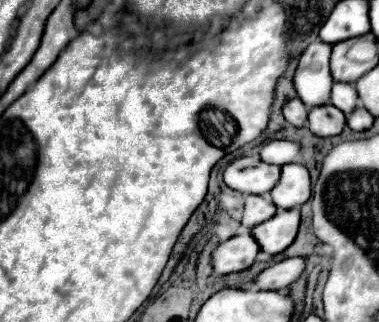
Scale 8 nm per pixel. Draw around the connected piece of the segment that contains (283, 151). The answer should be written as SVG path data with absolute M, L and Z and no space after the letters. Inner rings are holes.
M270 141L262 147L260 151L260 159L264 163L272 163L272 165L286 165L286 163L294 163L300 159L300 143L292 143L292 141Z

